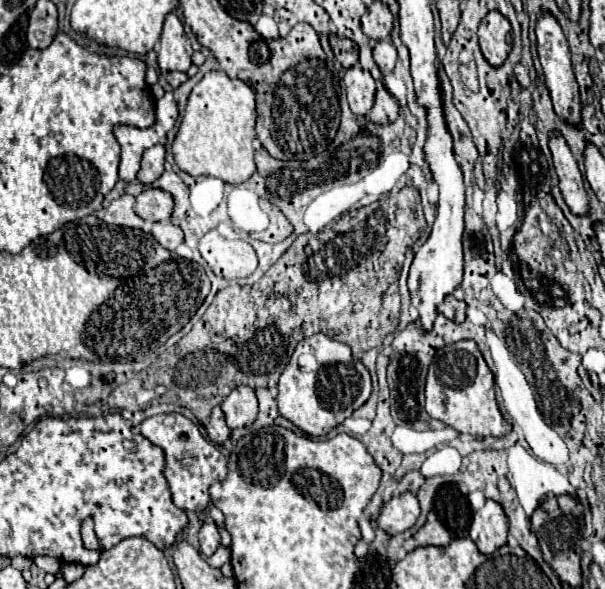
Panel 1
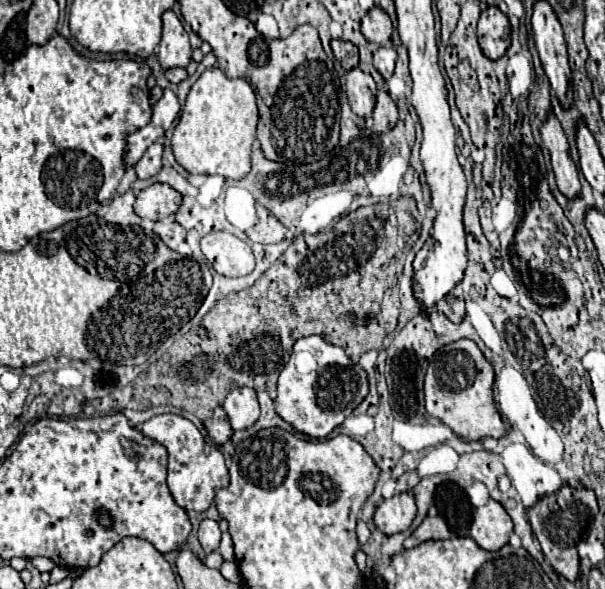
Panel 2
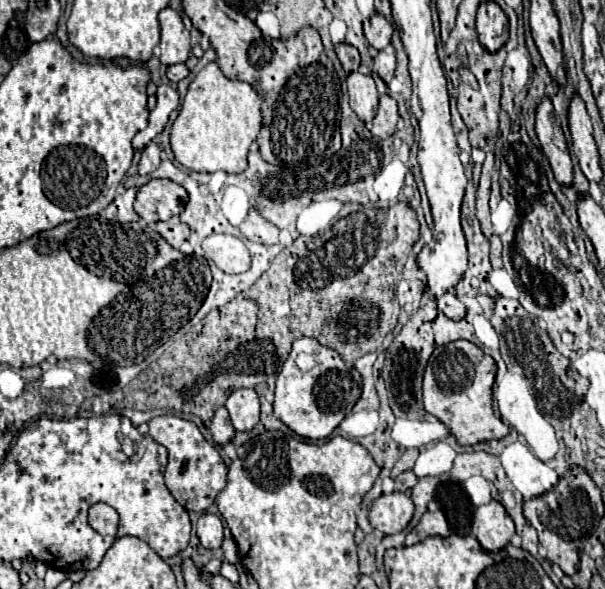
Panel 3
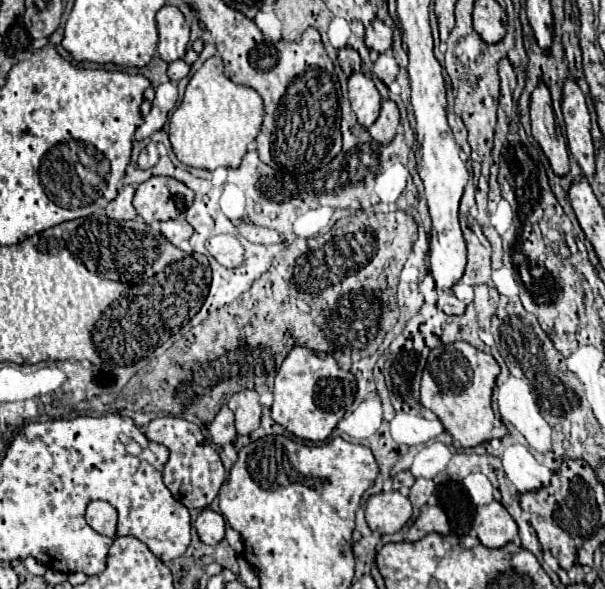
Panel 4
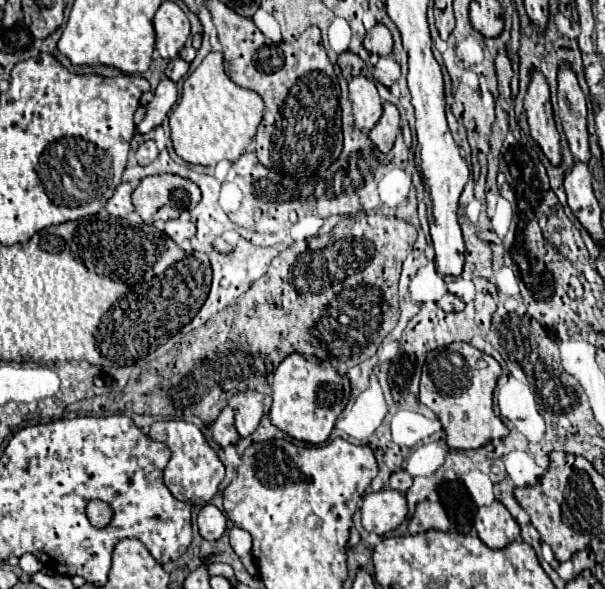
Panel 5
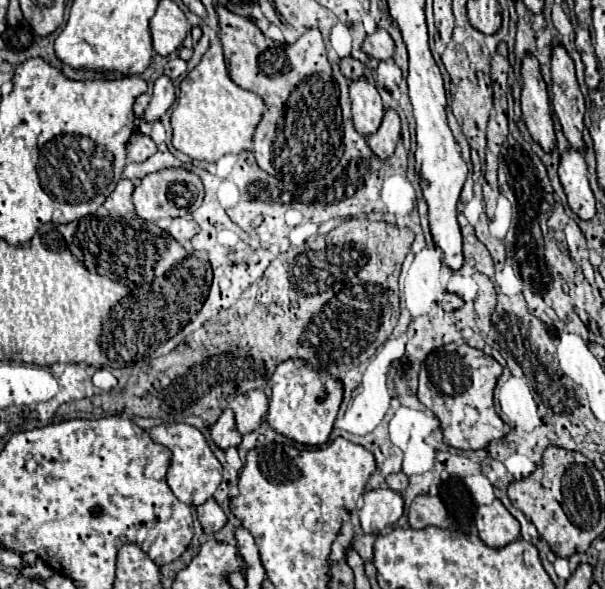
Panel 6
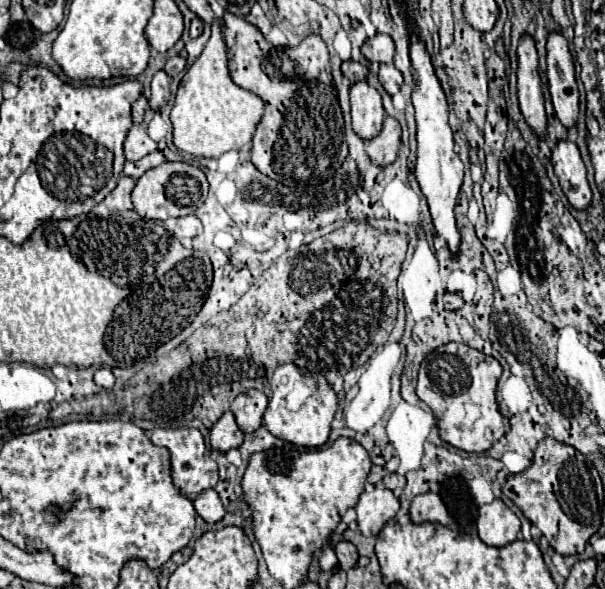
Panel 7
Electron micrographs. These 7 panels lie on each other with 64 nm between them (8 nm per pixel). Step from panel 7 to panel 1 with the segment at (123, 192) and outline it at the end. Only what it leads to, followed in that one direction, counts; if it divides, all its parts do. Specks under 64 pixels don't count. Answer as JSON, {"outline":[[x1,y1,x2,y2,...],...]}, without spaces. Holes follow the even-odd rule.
{"outline":[[124,194,118,200,114,200,102,218,106,224,116,224,122,228,142,228,144,220,134,212,134,196]]}

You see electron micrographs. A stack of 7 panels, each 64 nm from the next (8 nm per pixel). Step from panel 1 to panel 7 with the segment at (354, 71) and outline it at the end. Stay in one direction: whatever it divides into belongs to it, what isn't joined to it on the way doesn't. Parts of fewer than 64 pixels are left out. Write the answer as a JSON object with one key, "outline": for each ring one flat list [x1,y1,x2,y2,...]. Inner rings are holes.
{"outline":[[366,80,356,82,350,88,350,104,352,104,352,128,362,140,374,138,382,130,384,108,382,98,376,88,372,88]]}

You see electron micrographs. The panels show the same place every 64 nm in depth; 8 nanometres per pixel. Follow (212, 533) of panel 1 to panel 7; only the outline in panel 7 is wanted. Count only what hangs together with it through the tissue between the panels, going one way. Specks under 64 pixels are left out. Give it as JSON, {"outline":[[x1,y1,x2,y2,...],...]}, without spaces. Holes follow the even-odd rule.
{"outline":[[214,490,202,492,194,500,194,508,196,508,196,514,210,526,216,526,226,514,226,510,224,510,224,506,222,506,222,502]]}

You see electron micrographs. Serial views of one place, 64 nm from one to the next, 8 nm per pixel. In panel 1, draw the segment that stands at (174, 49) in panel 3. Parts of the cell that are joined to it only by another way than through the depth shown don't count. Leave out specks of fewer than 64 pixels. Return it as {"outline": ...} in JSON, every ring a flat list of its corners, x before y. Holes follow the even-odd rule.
{"outline":[[168,14,160,36,158,66,162,72,186,72,192,66,192,46,184,32,184,24,176,14]]}

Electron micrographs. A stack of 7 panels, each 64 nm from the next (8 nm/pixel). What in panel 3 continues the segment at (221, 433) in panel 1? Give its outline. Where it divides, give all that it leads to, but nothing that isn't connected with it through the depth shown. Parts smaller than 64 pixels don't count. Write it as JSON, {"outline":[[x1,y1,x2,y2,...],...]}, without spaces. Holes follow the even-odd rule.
{"outline":[[222,406,216,410,214,418,212,418,212,424,210,424,210,434,212,434,212,440,216,444,226,444,234,438,234,426,230,422,230,416,228,416,228,410]]}

